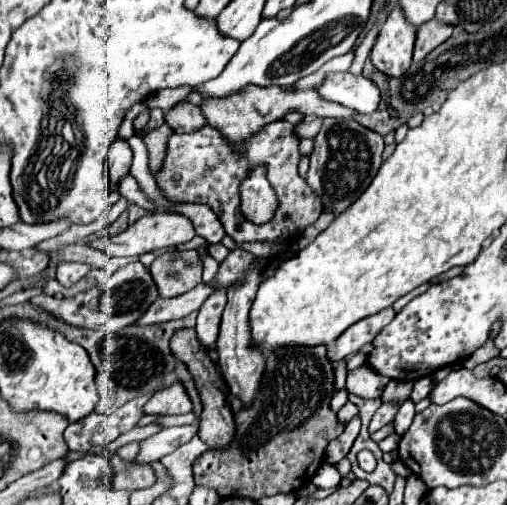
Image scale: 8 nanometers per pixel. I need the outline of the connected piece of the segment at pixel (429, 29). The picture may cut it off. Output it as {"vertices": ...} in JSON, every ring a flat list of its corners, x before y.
{"vertices":[[437,19,427,21,425,25,421,25,417,29,417,41,415,41,415,53,413,53,413,61,423,61,435,47,439,47,441,43,445,43,453,33,451,25,445,25]]}

